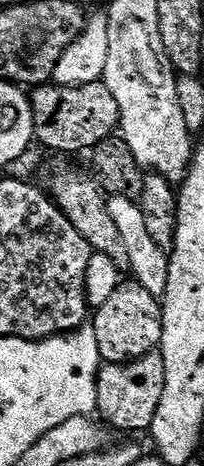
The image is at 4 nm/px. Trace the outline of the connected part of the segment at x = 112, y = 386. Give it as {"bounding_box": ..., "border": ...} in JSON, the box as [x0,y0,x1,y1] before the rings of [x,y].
{"bounding_box":[97,351,165,431],"border":[[[154,351],[143,355],[128,365],[102,364],[97,373],[97,413],[100,420],[110,430],[113,429],[142,429],[148,431],[155,419],[155,411],[159,411],[159,399],[163,399],[163,383],[165,382],[165,368],[160,352]]]}

